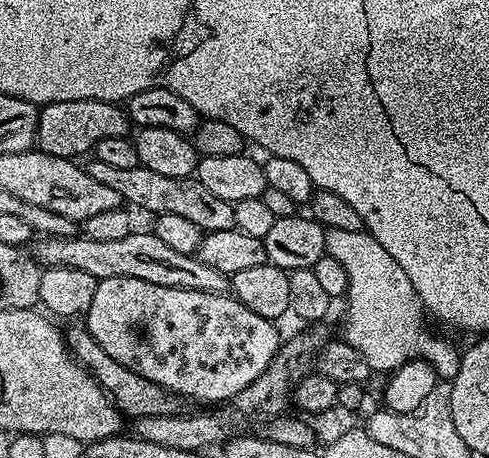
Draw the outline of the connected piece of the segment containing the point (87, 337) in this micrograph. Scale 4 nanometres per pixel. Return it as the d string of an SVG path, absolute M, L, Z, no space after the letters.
M87 327L67 329L66 343L69 352L76 357L76 361L88 369L88 373L108 391L108 395L125 417L185 415L185 401L177 392L170 392L158 386L158 382L150 382L150 378L134 374L134 370L122 366L122 362L114 362L114 358L110 358L110 354L106 354L106 350L102 350L100 343L88 333Z

